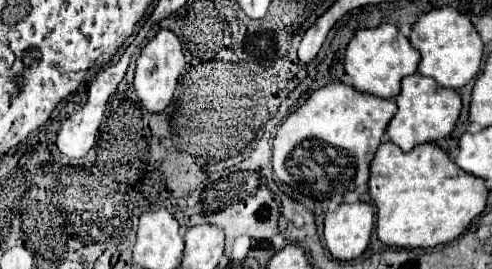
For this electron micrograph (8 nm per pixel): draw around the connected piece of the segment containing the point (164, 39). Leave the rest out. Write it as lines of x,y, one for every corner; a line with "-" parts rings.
161,28
149,42
147,46
141,50
139,58
137,58
137,66
135,66
135,80
133,80
133,88
137,92
137,96
141,98
143,106
149,112
163,112
167,108
167,104
171,102
173,90
177,86
179,74
185,68
185,56
183,56
183,46
177,38
175,32

